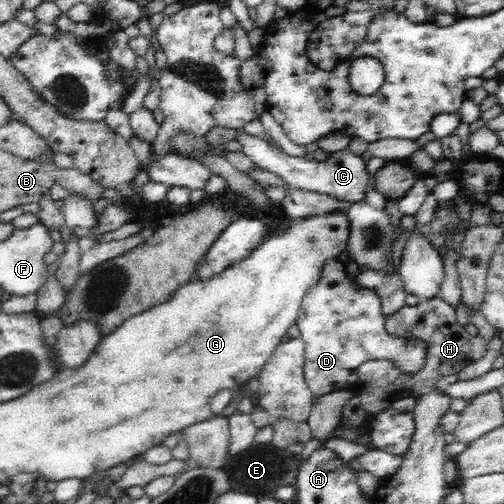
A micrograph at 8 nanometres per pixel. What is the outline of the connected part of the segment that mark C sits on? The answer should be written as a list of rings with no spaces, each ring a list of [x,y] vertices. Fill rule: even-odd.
[[[243,129],[235,137],[242,146],[242,153],[248,156],[260,169],[274,172],[280,176],[287,184],[288,189],[298,189],[308,192],[316,192],[332,196],[336,200],[346,202],[356,202],[365,200],[368,182],[372,174],[368,171],[366,163],[362,158],[354,156],[349,149],[340,150],[329,155],[325,162],[306,160],[306,158],[296,158],[288,156],[279,147],[273,146],[262,138],[248,135]]]

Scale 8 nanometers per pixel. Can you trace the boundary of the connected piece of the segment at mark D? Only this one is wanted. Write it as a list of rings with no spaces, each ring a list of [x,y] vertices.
[[[337,260],[326,261],[320,280],[308,288],[302,298],[296,324],[305,342],[304,380],[313,396],[351,388],[357,381],[360,365],[372,360],[388,359],[404,374],[414,374],[426,364],[428,350],[426,340],[398,338],[385,327],[380,297],[370,288],[358,286],[350,280],[344,267]]]

